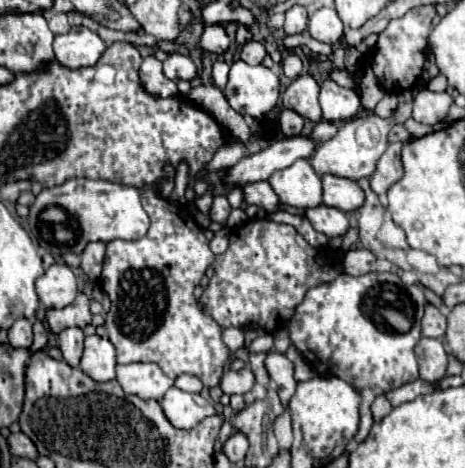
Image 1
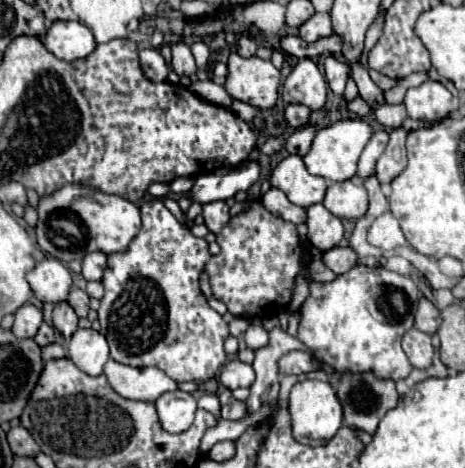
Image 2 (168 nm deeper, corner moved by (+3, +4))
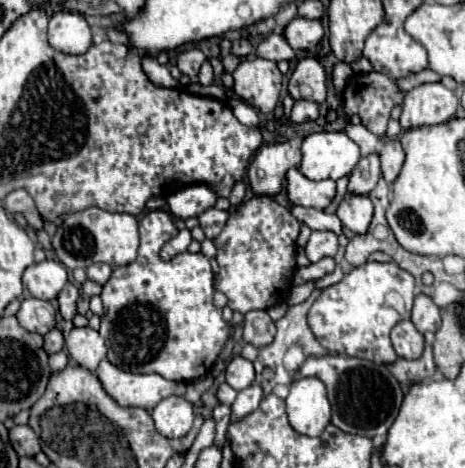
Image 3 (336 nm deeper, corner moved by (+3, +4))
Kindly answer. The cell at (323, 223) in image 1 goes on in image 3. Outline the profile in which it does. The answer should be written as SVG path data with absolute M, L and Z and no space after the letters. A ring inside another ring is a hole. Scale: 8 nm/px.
M313 231L305 253L311 263L317 263L321 257L333 257L337 253L337 235L333 231Z

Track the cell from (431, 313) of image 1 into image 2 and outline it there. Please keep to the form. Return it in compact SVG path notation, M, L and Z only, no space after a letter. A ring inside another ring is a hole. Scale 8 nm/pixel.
M425 297L419 299L419 309L415 313L415 327L427 335L437 333L441 325L441 317L439 317L439 309Z

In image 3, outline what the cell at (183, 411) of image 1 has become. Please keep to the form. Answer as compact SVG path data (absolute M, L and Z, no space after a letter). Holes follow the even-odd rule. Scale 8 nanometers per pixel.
M165 397L153 409L153 421L161 435L165 437L183 437L193 427L193 405L185 397Z

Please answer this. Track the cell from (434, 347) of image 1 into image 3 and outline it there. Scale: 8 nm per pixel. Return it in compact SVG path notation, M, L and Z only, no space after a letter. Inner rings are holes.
M399 321L391 331L391 341L399 357L419 359L423 355L425 339L411 321Z

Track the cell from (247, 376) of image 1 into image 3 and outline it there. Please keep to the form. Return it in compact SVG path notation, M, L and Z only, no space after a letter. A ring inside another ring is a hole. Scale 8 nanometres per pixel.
M235 355L229 365L227 365L227 371L225 371L225 379L227 383L235 389L235 391L241 391L241 389L247 389L253 379L255 379L255 371L253 371L253 363Z

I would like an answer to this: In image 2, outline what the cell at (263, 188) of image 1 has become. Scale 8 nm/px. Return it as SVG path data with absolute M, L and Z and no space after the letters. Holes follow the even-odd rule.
M271 187L271 189L263 195L261 201L263 201L263 205L265 205L273 215L283 217L285 221L291 221L291 223L295 223L295 225L307 221L307 211L305 211L303 207L293 205L293 203L287 199L287 195L285 195L281 189L277 189L277 187Z

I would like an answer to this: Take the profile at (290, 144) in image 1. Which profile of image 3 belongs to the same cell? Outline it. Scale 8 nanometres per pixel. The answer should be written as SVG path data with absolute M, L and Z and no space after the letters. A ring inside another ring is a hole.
M205 183L187 185L187 187L179 189L179 191L175 191L167 199L169 211L173 213L173 217L179 217L179 219L199 217L203 211L213 207L215 201L217 201L215 189L211 185L205 185Z

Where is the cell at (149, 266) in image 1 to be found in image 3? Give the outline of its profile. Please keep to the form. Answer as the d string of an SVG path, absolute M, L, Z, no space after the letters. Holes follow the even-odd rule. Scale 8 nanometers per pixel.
M157 209L145 213L145 217L139 221L139 233L141 233L141 243L139 243L137 259L129 265L115 267L111 279L103 285L101 291L101 299L105 307L105 315L101 317L101 335L105 329L107 359L119 369L131 373L159 373L165 379L173 379L173 381L199 379L211 371L229 335L229 327L223 321L221 309L213 305L215 289L213 289L213 271L209 259L203 253L191 253L191 251L185 251L173 257L171 261L163 261L159 257L159 249L163 247L163 243L177 235L177 227L169 211Z

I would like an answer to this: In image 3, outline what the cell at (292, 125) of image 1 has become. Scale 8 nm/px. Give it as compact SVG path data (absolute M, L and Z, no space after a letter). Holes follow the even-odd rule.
M299 99L299 101L295 101L295 105L293 105L291 121L293 121L293 123L305 123L305 121L317 119L317 115L319 115L319 105L317 105L317 103Z

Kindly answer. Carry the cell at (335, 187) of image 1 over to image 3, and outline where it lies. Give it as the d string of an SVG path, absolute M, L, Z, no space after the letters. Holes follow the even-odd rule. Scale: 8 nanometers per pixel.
M347 193L341 199L335 215L341 219L341 223L347 229L351 229L353 233L361 235L361 233L367 231L367 227L371 223L373 205L371 205L367 195L351 195L351 193Z

